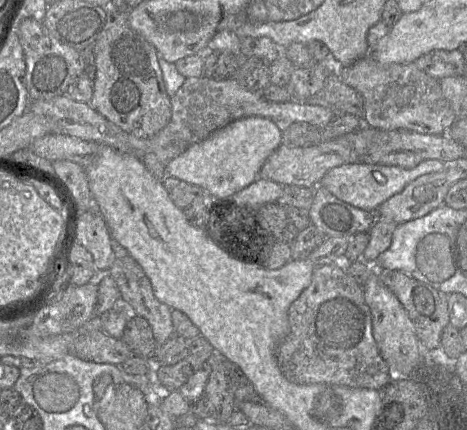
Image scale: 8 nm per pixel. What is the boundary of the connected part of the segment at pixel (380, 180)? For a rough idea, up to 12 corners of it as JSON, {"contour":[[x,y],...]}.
{"contour":[[361,163],[329,170],[318,186],[374,212],[416,178],[442,171]]}

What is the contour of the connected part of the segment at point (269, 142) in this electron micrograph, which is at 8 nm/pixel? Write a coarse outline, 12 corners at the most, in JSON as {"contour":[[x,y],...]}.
{"contour":[[232,121],[169,161],[167,176],[232,199],[259,177],[282,132]]}

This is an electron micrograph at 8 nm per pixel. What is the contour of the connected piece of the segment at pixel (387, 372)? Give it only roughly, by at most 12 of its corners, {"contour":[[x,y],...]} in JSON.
{"contour":[[315,267],[276,349],[288,381],[375,390],[391,370],[363,286]]}

